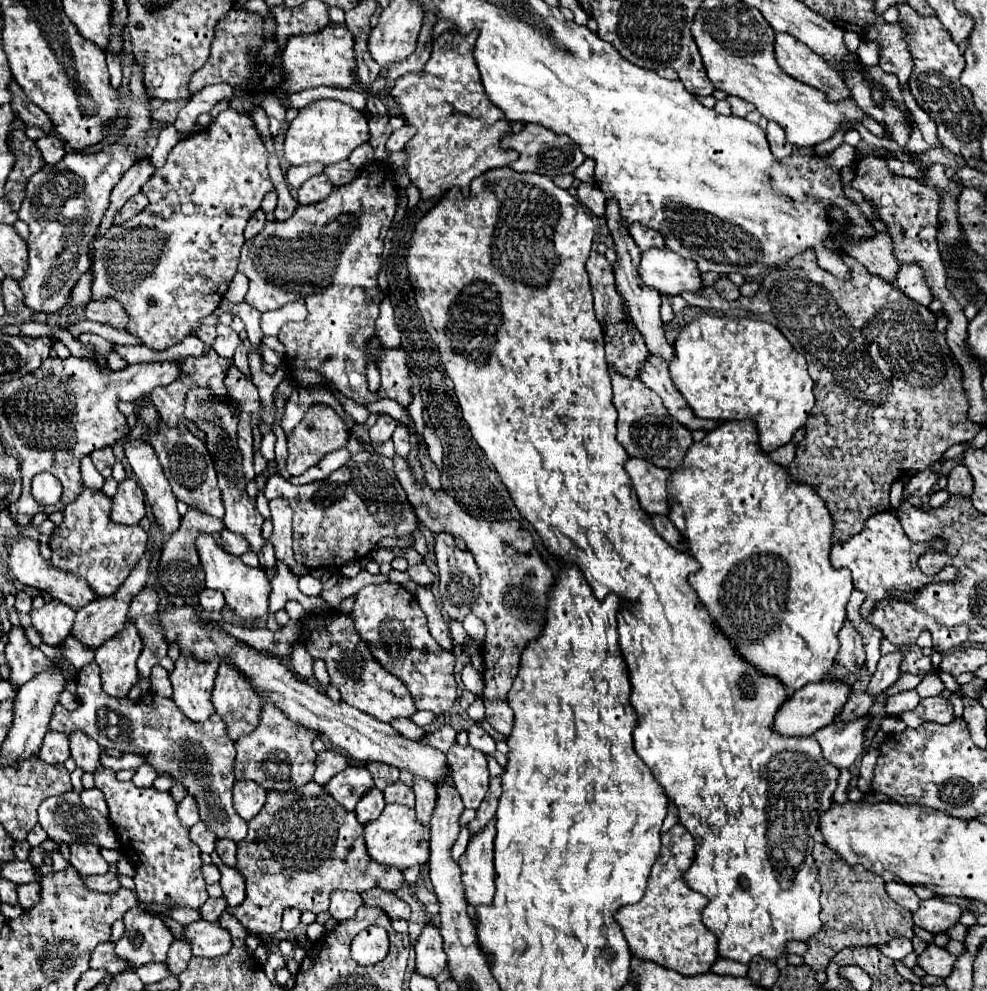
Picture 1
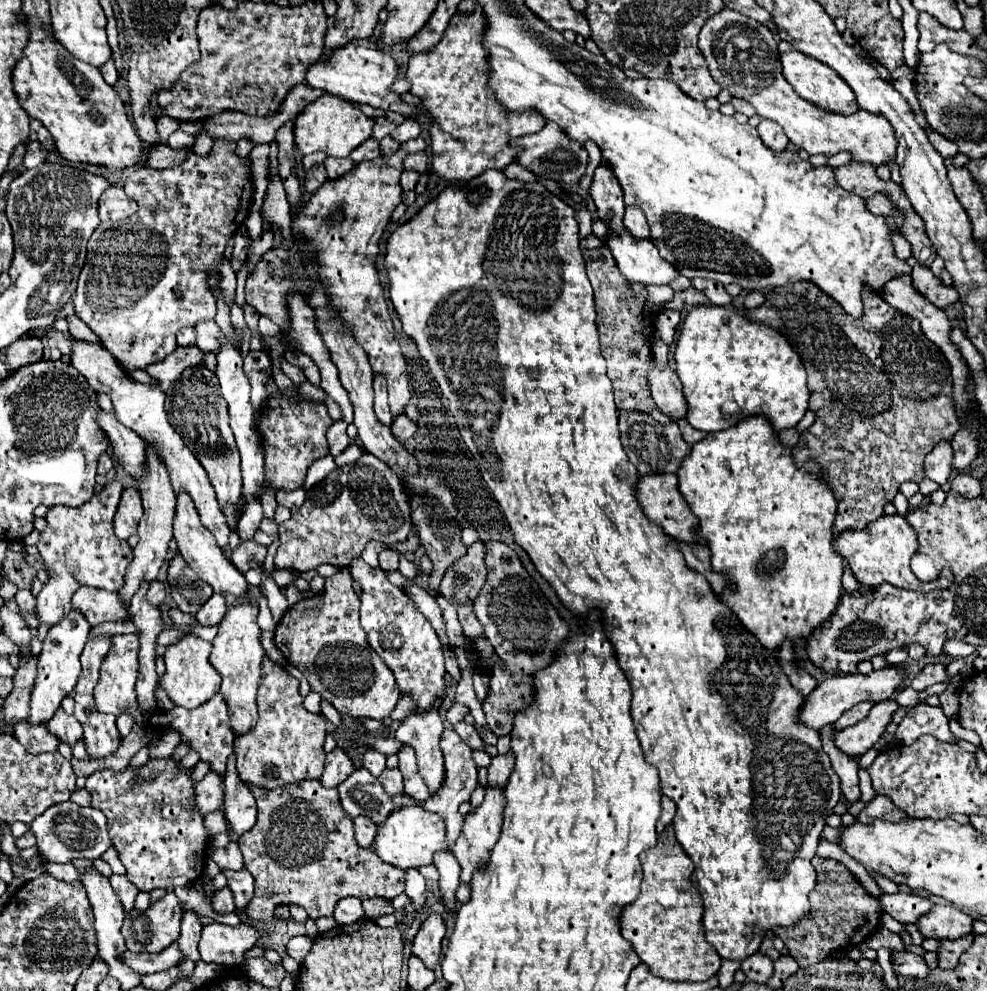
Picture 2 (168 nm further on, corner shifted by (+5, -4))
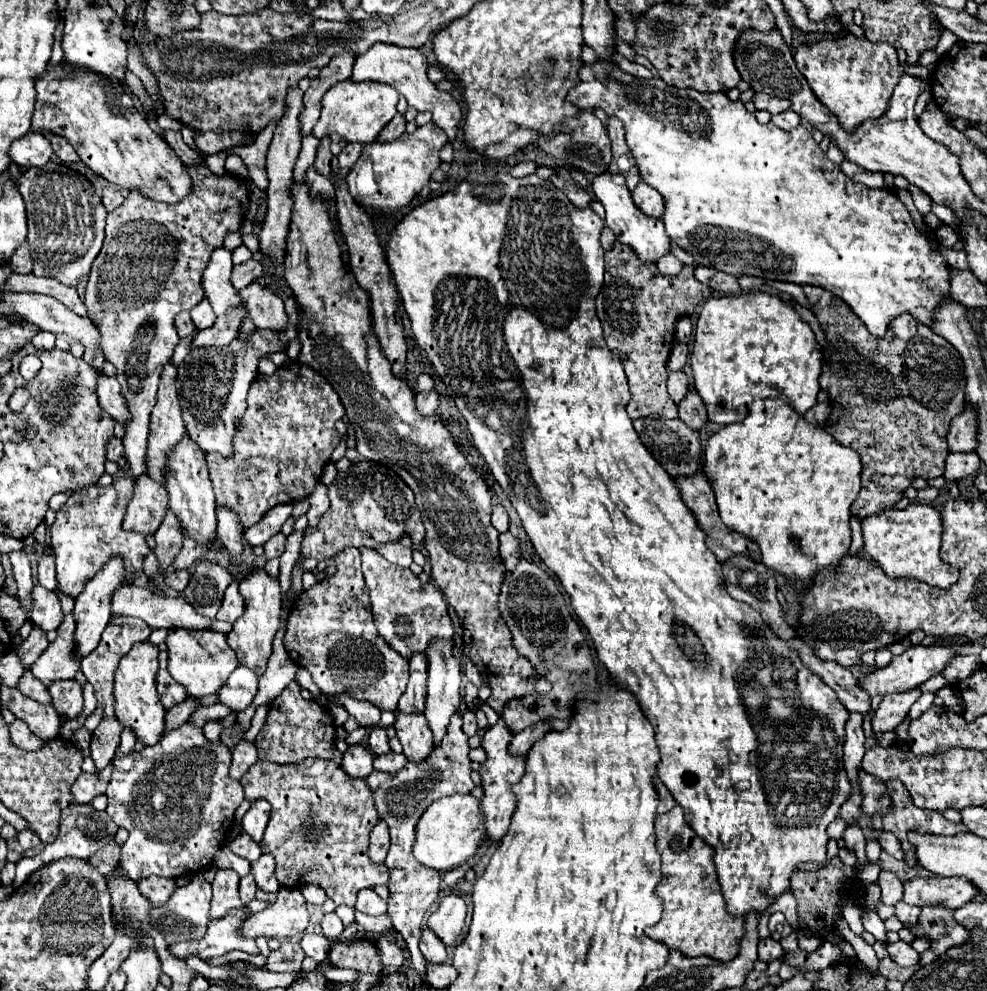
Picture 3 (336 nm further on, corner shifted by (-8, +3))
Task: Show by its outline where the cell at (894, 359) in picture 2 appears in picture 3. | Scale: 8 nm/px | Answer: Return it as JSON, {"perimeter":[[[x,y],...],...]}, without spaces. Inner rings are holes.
{"perimeter":[[[809,284],[803,292],[827,340],[819,384],[829,392],[831,414],[821,428],[861,456],[861,492],[851,514],[857,518],[879,514],[893,508],[915,478],[943,476],[949,454],[945,436],[951,420],[965,410],[959,354],[907,312],[893,318],[883,338],[875,338],[835,294]]]}

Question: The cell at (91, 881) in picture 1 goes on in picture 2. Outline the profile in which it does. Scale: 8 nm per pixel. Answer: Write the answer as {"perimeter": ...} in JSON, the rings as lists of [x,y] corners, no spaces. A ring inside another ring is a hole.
{"perimeter":[[[112,875],[112,877],[110,877],[110,883],[112,883],[116,895],[122,899],[124,909],[126,909],[126,911],[132,911],[132,909],[134,909],[136,895],[140,893],[140,889],[134,887],[134,883],[130,883],[130,881],[126,879],[126,875]]]}

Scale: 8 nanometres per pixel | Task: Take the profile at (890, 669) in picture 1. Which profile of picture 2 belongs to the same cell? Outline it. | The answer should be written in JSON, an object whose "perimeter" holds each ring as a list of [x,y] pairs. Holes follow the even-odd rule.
{"perimeter":[[[858,703],[856,707],[848,709],[848,711],[834,723],[834,731],[842,731],[842,727],[850,727],[850,725],[862,721],[862,719],[868,715],[870,709],[872,709],[872,703]]]}

